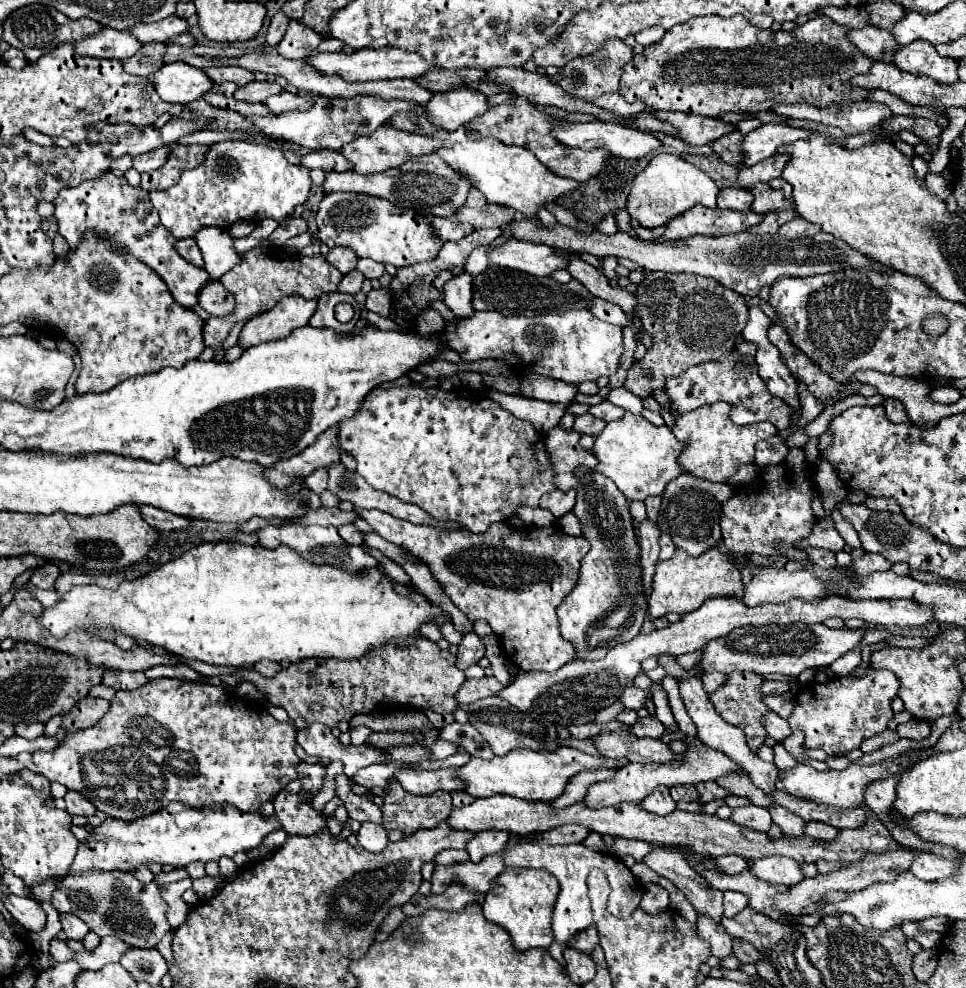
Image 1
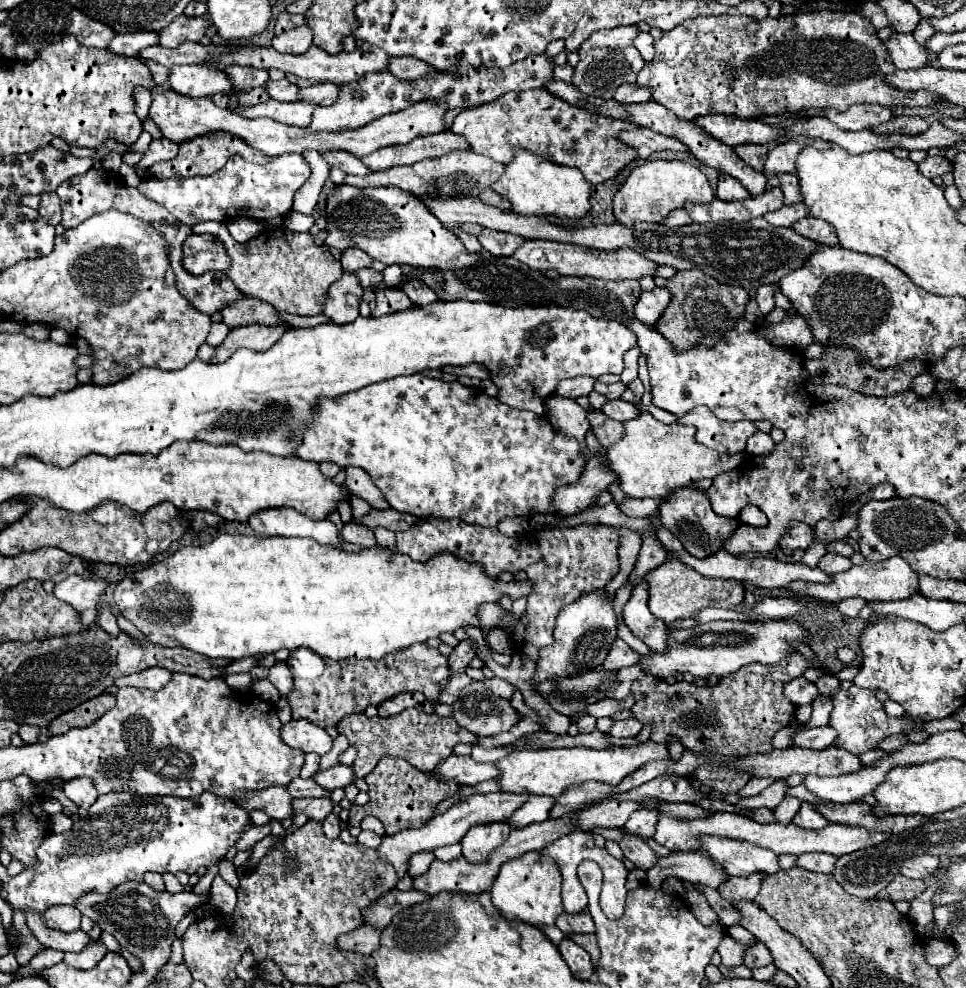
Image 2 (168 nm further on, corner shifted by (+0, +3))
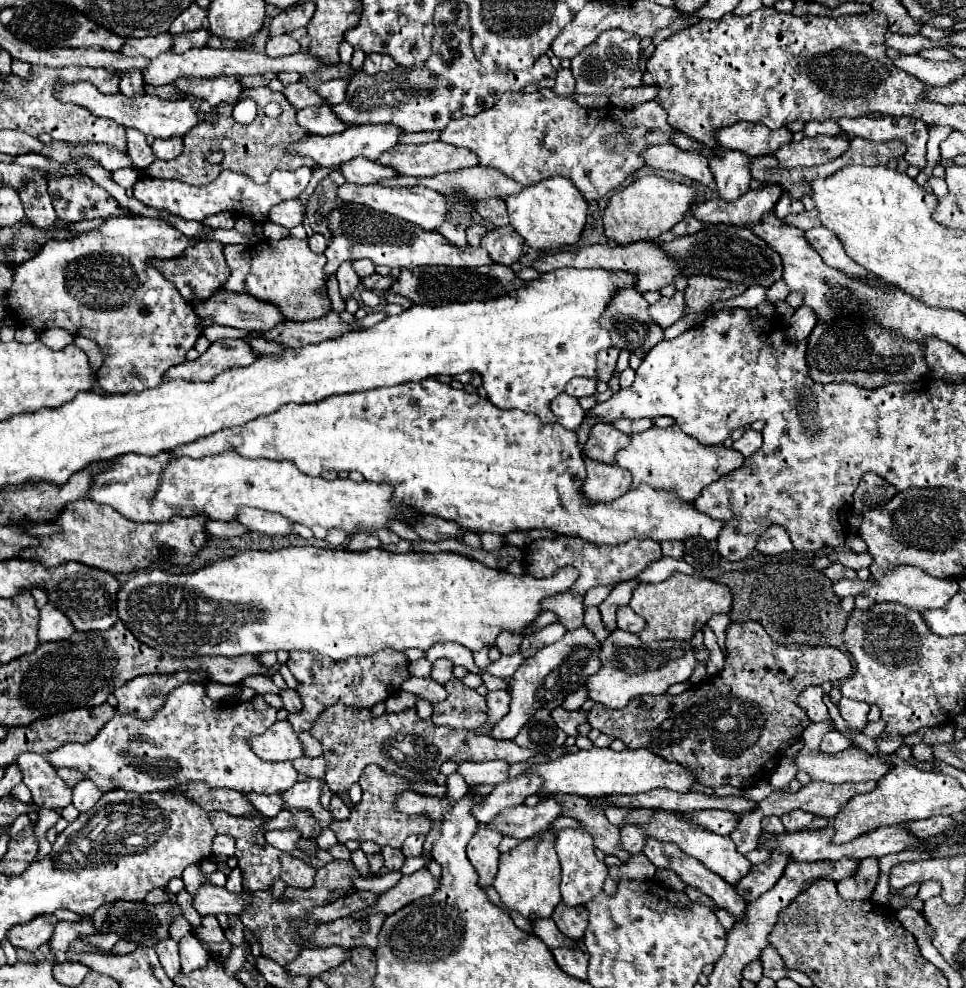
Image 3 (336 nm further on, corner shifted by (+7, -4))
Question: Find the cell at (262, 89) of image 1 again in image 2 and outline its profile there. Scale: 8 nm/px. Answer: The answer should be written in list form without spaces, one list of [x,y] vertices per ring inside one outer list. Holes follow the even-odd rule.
[[[287,78],[277,80],[277,82],[269,80],[265,84],[265,88],[267,88],[269,96],[275,98],[275,100],[279,100],[279,102],[297,102],[297,90],[299,90],[299,86],[291,84]]]

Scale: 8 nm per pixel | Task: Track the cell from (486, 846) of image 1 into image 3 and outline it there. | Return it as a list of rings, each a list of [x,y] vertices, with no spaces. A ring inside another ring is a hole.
[[[478,827],[478,831],[474,833],[474,837],[470,839],[466,853],[470,863],[474,865],[476,873],[478,873],[478,883],[480,887],[492,885],[494,875],[498,871],[498,843],[502,841],[502,835],[494,829],[488,827]]]

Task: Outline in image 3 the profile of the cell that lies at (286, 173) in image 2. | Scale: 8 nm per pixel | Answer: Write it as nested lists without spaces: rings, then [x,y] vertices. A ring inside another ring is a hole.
[[[300,167],[296,171],[274,171],[270,175],[270,179],[260,185],[260,183],[254,183],[252,177],[248,177],[248,175],[224,169],[216,181],[212,181],[204,187],[192,187],[192,185],[178,183],[178,181],[142,177],[134,185],[134,197],[148,207],[168,211],[186,221],[204,221],[208,215],[228,211],[228,213],[236,213],[236,215],[248,215],[248,217],[252,215],[252,219],[256,223],[264,223],[264,221],[268,221],[272,207],[280,205],[282,201],[298,197],[306,189],[310,175],[312,175],[310,167]]]

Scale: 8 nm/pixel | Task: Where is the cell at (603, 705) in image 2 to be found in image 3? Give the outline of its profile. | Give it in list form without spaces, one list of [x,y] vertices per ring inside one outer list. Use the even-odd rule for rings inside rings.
[[[556,707],[552,711],[552,717],[556,721],[556,725],[566,733],[566,735],[578,735],[578,725],[588,721],[588,711],[566,711],[564,707]]]

